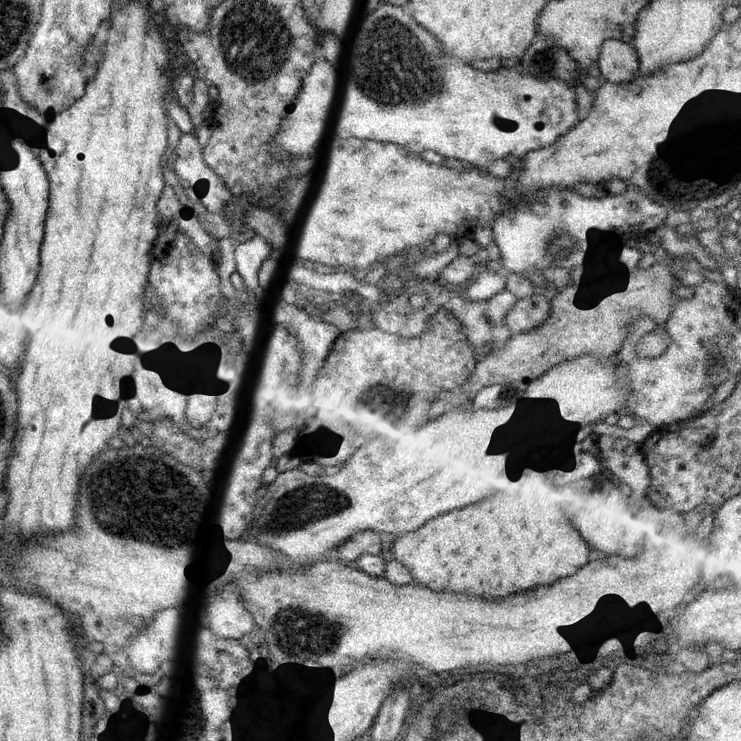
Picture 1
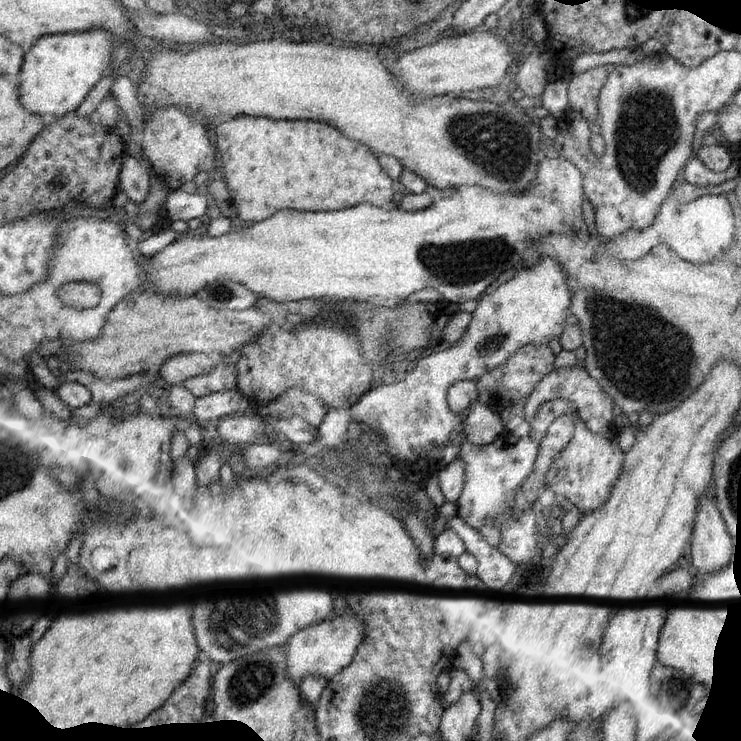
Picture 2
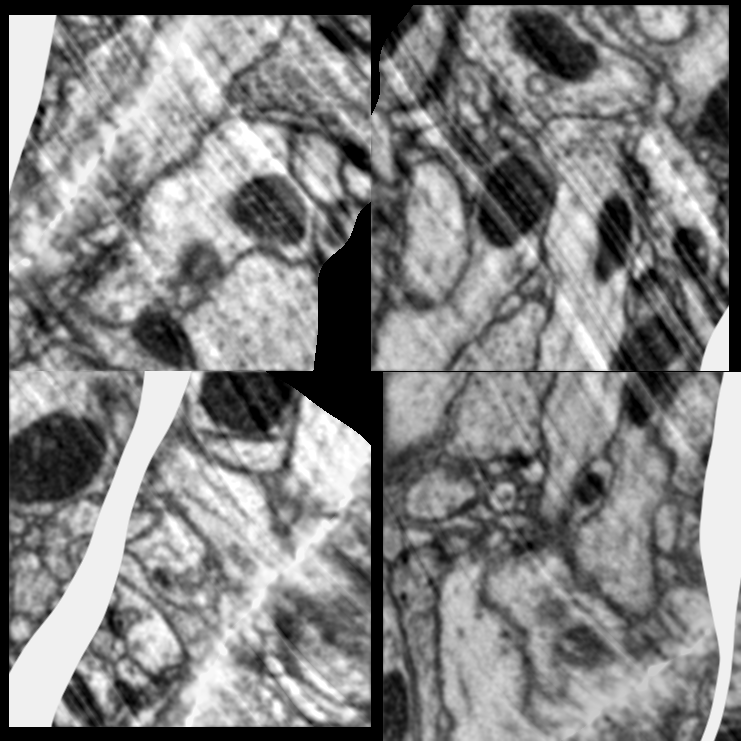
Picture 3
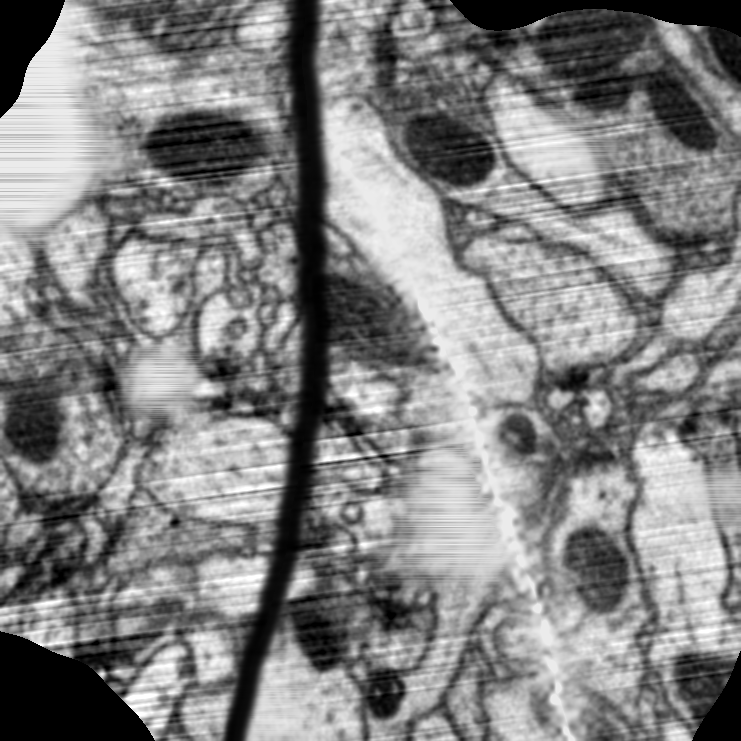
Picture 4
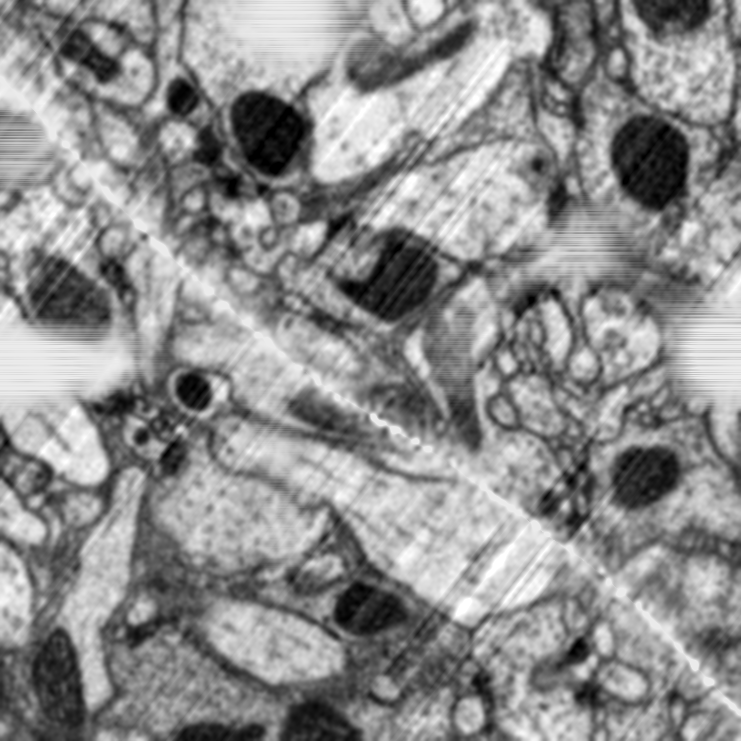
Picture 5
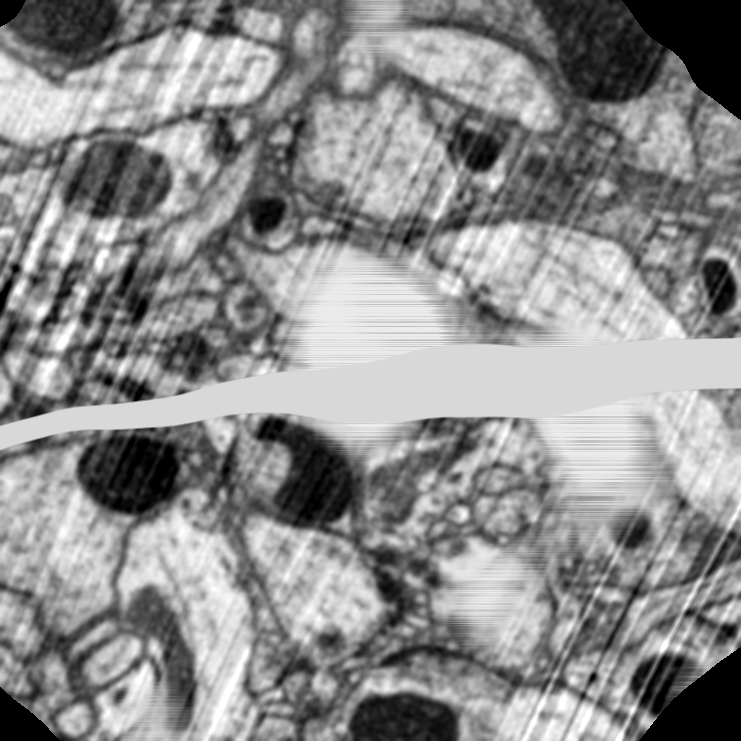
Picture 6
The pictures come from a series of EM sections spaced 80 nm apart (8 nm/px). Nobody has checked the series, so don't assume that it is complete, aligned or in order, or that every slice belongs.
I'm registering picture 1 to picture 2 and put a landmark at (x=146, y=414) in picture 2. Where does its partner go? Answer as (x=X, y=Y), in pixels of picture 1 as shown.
(x=537, y=256)

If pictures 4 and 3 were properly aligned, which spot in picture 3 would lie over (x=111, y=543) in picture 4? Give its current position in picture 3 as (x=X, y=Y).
(x=359, y=50)

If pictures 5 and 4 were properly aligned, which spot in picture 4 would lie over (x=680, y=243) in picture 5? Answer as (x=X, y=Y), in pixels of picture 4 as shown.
(x=48, y=339)

